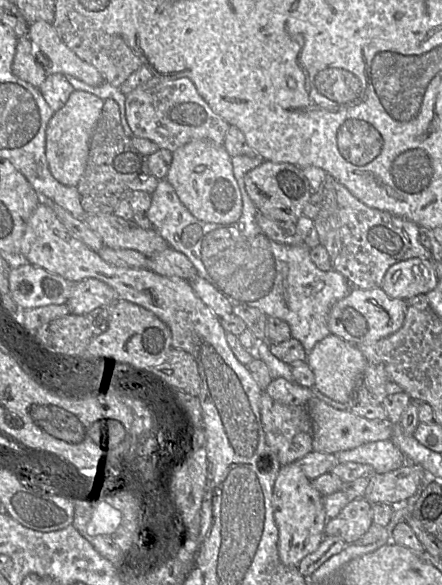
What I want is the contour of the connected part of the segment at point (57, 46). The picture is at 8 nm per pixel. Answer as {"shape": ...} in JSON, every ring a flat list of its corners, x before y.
{"shape":[[42,20,34,22,30,25,27,37,48,75,70,75,90,86,105,83,94,66,80,59,61,41,52,23]]}

